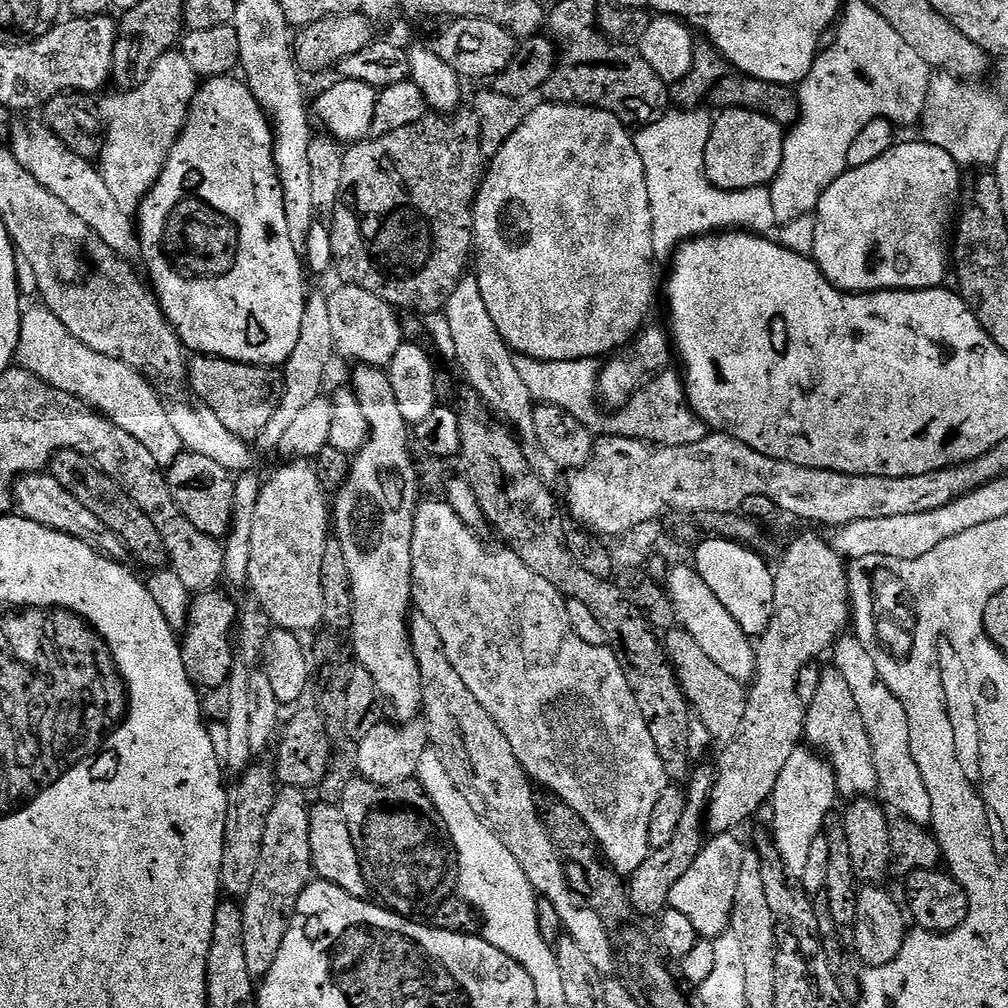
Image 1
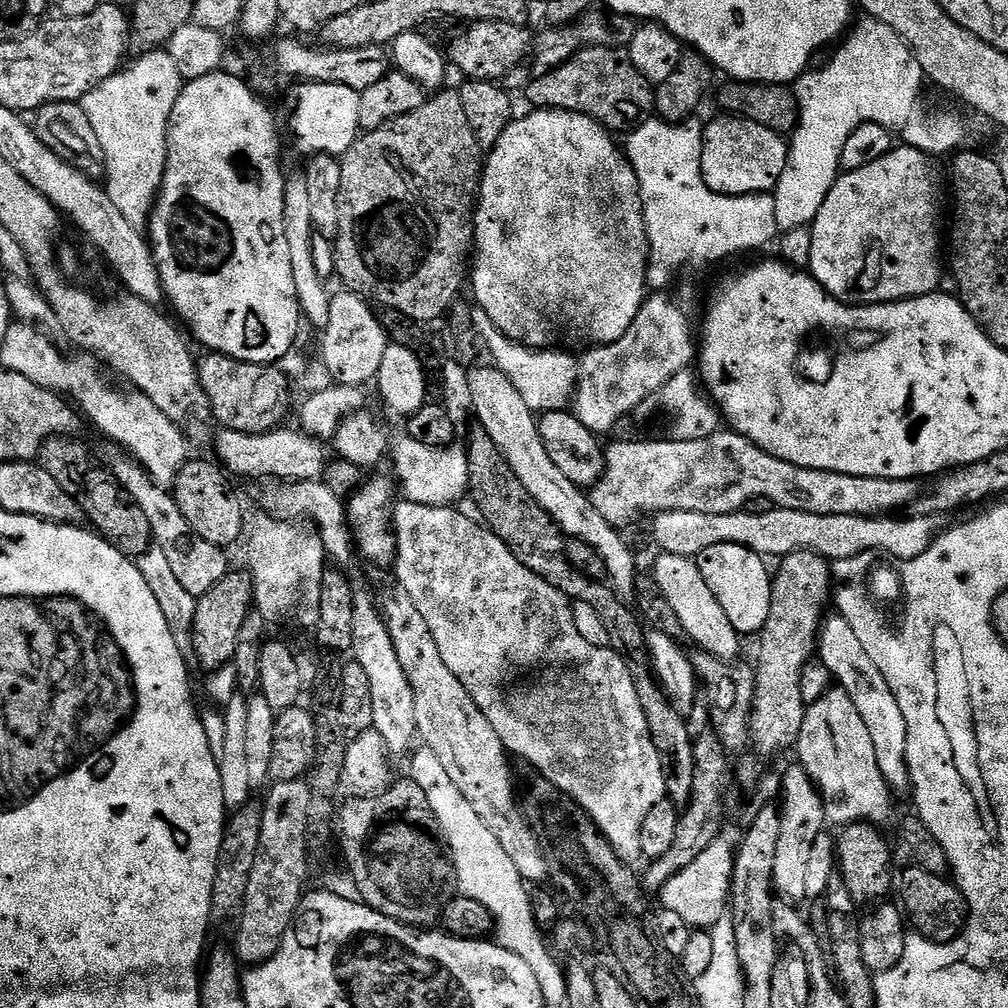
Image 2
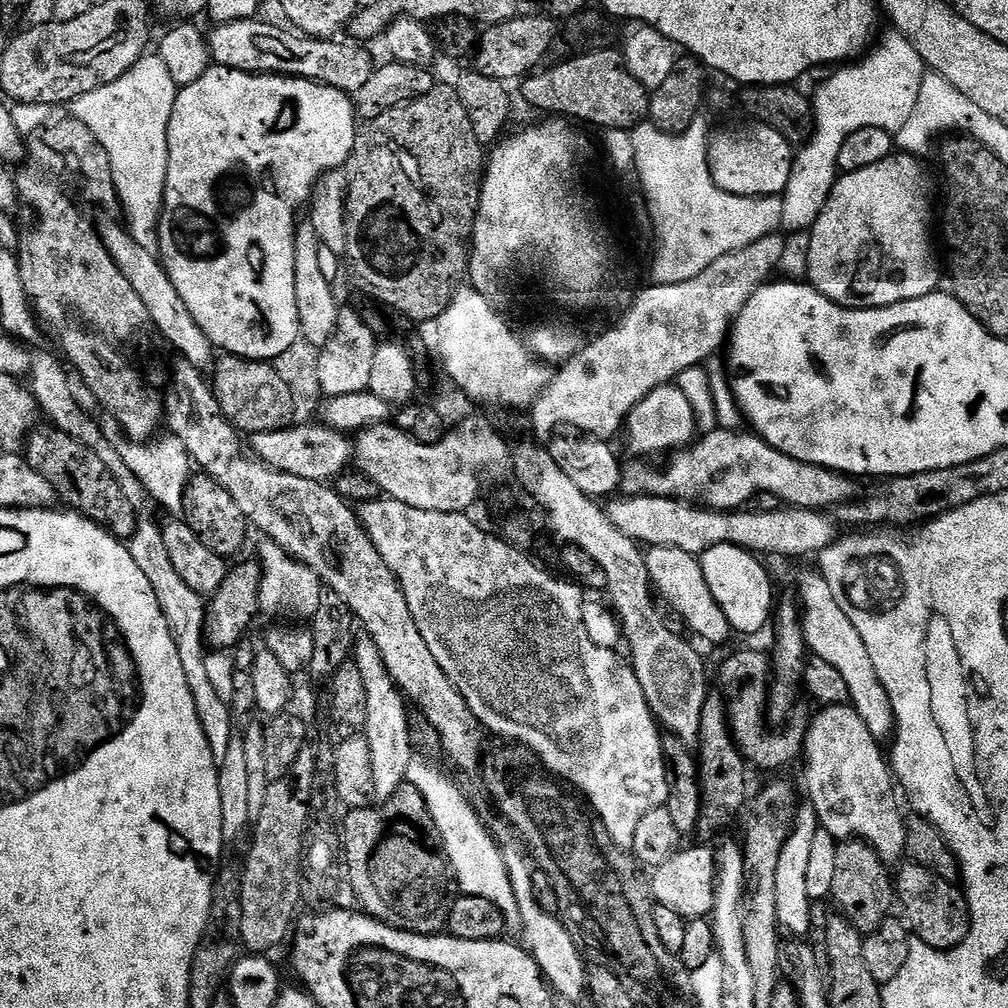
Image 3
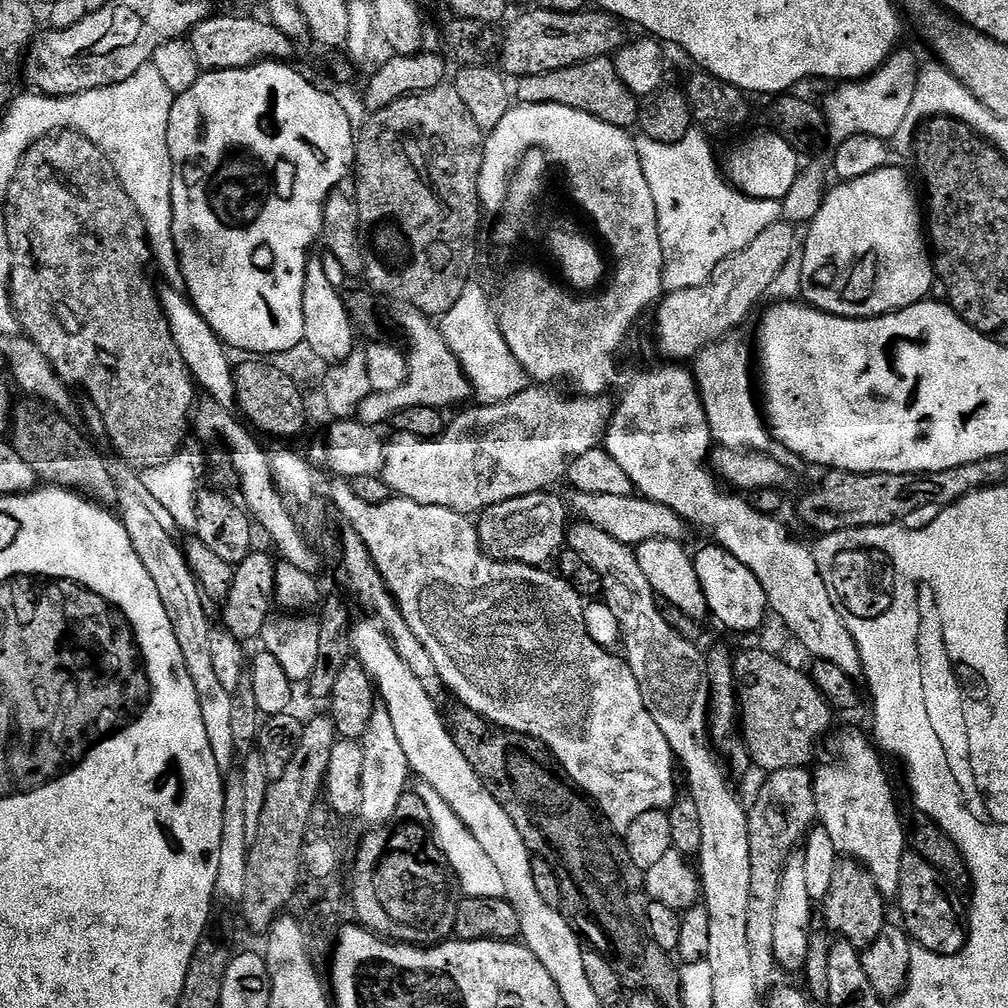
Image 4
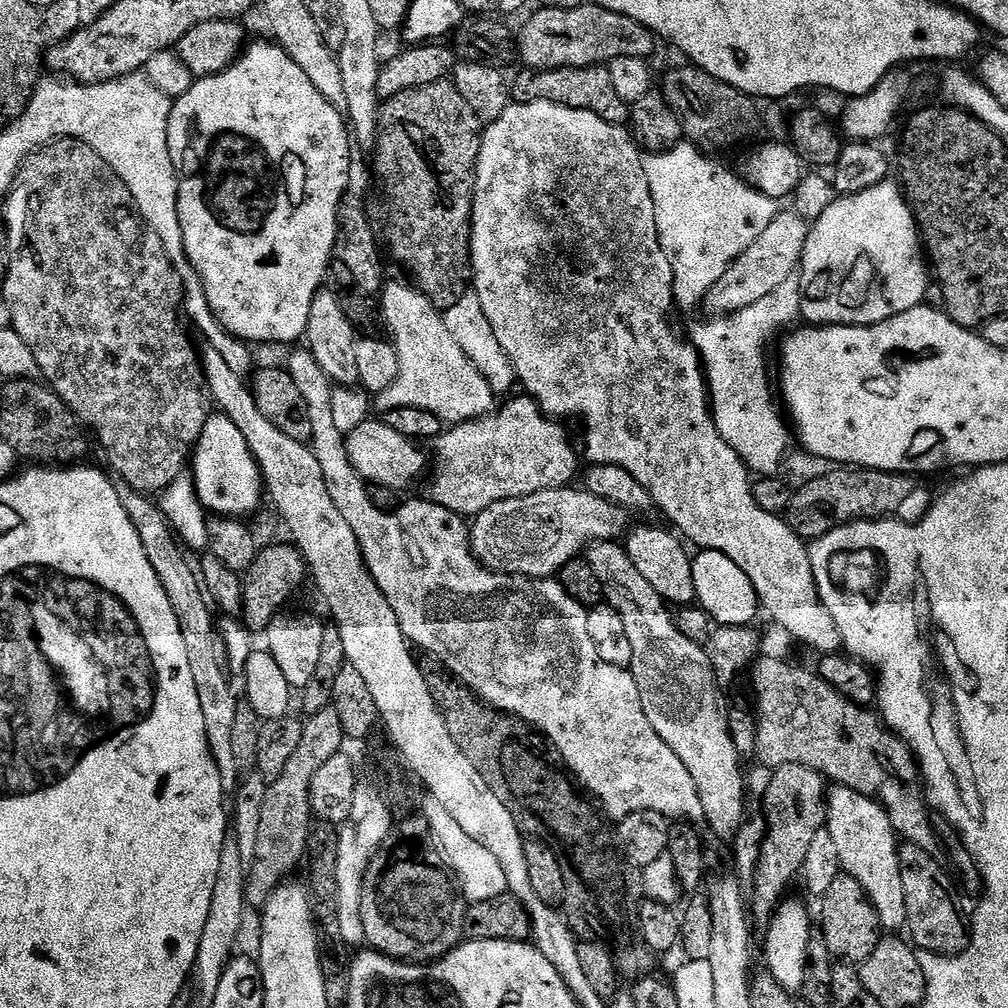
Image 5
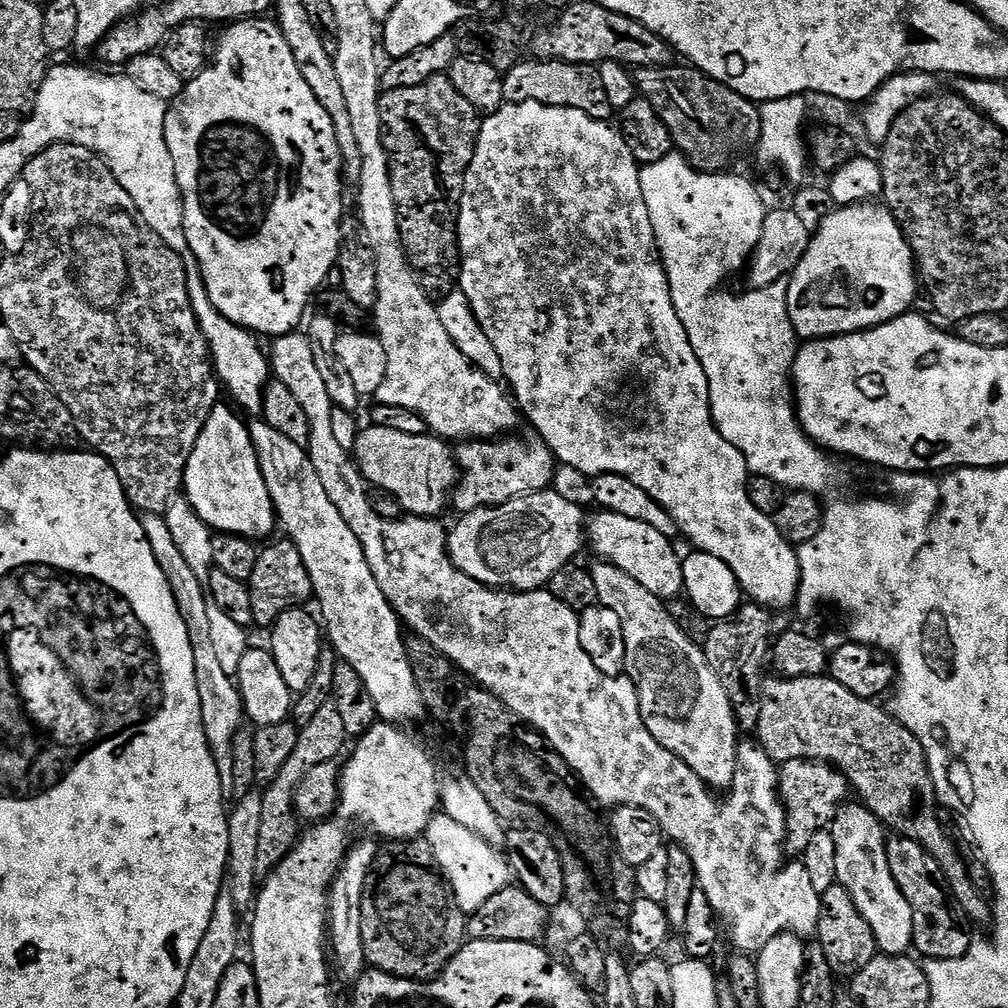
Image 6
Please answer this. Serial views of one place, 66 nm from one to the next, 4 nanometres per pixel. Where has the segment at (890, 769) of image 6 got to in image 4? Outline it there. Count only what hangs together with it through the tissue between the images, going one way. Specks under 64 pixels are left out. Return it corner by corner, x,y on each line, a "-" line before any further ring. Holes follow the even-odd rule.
752,648
749,652
737,655
734,659
734,678
736,679
736,696
740,699
740,727
744,734
744,747
748,750
748,759
753,765
756,764
761,768
761,773
777,772
778,770
786,770
787,768
808,768
811,760
816,756
816,743
819,742
820,736
824,736
832,728
832,716
834,710
826,702
826,698
822,698
822,694
812,681
811,675
807,671
799,672
792,664
787,664
784,660
779,660
772,652
767,652
764,648

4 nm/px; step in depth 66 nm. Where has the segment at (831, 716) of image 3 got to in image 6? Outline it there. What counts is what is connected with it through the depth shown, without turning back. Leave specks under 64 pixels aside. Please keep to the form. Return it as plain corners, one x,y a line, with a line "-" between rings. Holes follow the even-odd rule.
849,802
834,818
830,831
838,853
837,884
848,891
862,918
870,922
877,949
885,956
905,955
913,947
914,913
910,911
910,902
906,902
902,890
898,890
894,874
890,874
889,837
884,825
863,803

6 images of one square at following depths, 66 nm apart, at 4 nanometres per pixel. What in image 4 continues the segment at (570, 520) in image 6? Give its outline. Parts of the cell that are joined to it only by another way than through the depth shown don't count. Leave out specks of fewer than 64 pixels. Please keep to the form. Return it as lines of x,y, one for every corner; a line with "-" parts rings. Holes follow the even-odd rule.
551,491
535,492
510,502
495,504
485,508
478,516
480,545
488,555
496,560
509,560
515,564
547,565
547,560
557,555
565,547
570,527
568,508
552,496
-
576,492
573,495
572,508
579,519
586,524
598,526
598,530
606,530
610,538
629,546
635,546
651,540
679,540
690,532
689,525
683,518
674,514
668,506
662,506
653,500
646,500
639,494
623,496
622,494
586,494

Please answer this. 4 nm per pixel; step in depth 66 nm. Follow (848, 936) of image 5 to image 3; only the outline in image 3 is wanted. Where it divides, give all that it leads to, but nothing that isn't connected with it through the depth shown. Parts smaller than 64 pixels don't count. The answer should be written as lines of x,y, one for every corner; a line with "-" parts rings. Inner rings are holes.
846,840
837,843
836,849
831,903
836,903
835,911
848,919
860,933
876,932
893,915
892,904
894,908
897,903
893,873
864,840

